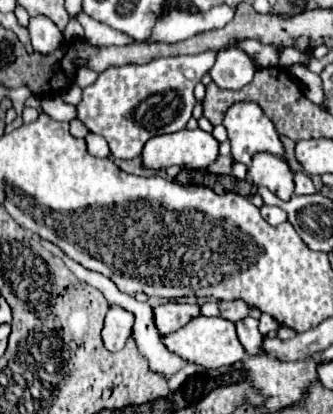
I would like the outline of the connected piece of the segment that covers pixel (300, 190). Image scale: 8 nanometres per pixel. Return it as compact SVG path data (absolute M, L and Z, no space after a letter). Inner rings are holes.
M298 171L294 175L294 181L296 181L296 191L294 191L296 195L314 195L316 193L316 187L314 187L312 179L306 173Z

